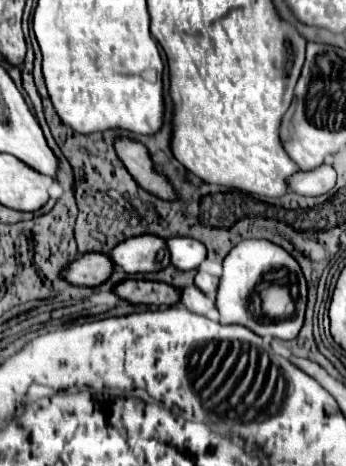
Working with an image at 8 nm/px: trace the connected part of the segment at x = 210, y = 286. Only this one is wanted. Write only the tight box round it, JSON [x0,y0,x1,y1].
[195,268,219,298]

